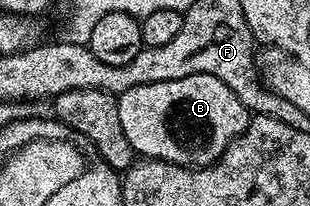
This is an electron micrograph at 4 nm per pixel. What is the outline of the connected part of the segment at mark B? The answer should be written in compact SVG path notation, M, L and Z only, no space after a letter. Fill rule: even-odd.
M188 75L184 79L168 79L164 83L144 83L117 94L120 111L120 127L124 127L124 139L132 143L139 158L151 161L167 161L173 165L205 167L214 164L231 141L246 130L252 116L249 109L236 99L227 85L212 75Z

